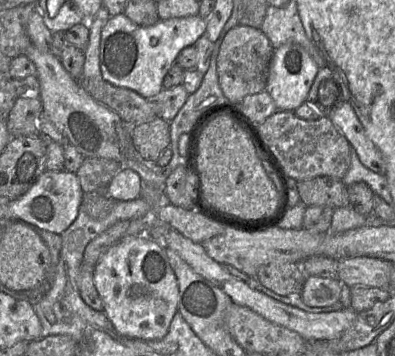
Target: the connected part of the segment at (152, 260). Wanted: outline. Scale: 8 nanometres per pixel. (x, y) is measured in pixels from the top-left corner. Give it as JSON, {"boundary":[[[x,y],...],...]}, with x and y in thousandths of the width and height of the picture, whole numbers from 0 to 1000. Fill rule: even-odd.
{"boundary":[[[375,663],[316,666],[281,691],[238,750],[238,798],[263,857],[263,879],[294,930],[316,947],[405,955],[425,933],[451,868],[451,792],[418,699]]]}

